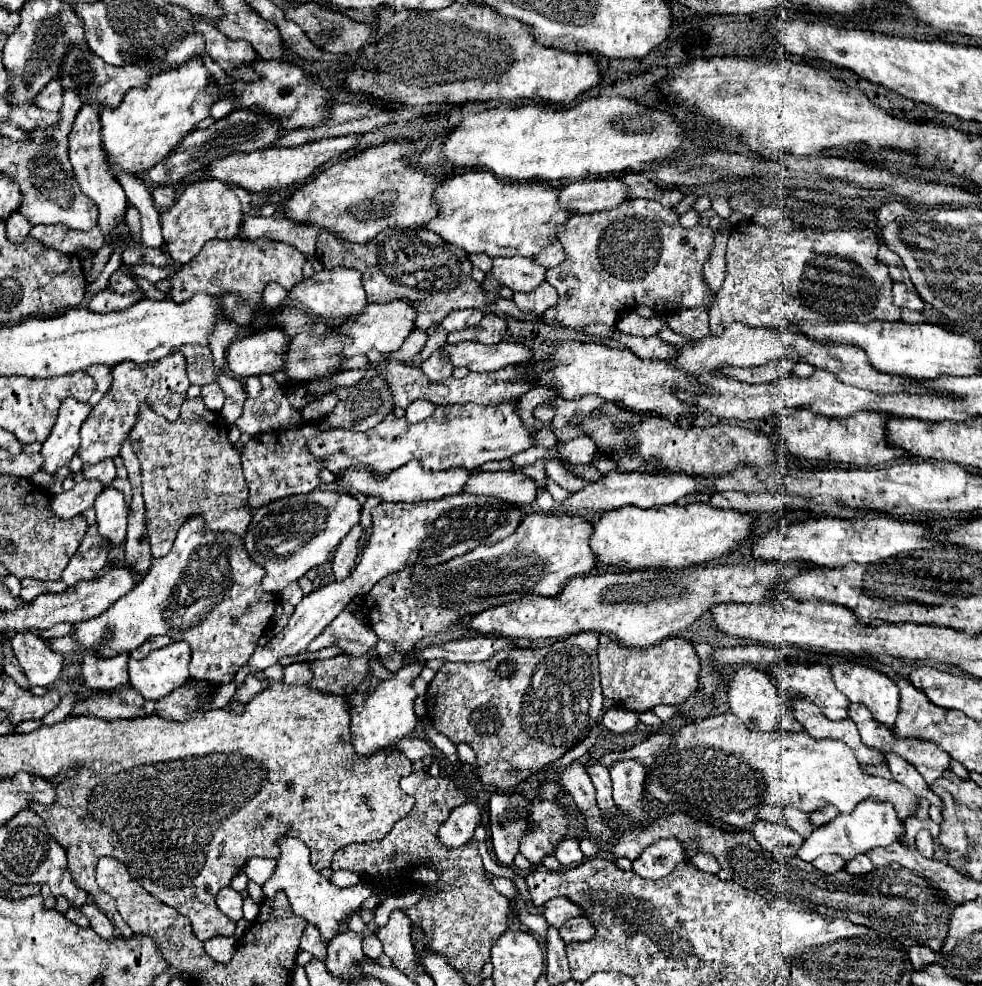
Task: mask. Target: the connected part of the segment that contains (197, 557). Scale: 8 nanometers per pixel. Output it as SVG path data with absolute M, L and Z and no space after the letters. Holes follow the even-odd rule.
M191 516L181 524L171 552L165 558L153 560L149 572L145 574L145 580L141 580L131 592L123 594L101 616L77 624L77 630L71 636L81 642L81 648L75 652L83 654L89 648L95 648L105 656L115 656L117 652L131 652L153 636L169 636L171 640L185 640L191 644L191 678L209 680L213 684L227 684L235 678L235 672L249 662L259 638L265 634L265 628L275 614L279 598L277 594L265 592L261 588L263 576L265 568L249 558L241 536L207 530L201 516ZM107 628L113 632L113 638L109 642L103 642Z

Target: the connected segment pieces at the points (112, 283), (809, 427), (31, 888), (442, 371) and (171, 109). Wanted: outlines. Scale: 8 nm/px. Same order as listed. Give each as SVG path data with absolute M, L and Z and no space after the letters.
M115 270L115 272L109 276L109 284L107 284L107 288L111 288L111 290L117 290L117 292L125 294L125 292L137 290L139 286L137 286L137 284L133 284L133 280L131 280L127 274L123 274L121 270Z
M799 408L791 418L777 424L785 450L797 460L821 460L833 464L849 464L855 468L871 468L883 466L889 460L901 458L907 452L901 448L889 448L887 444L887 414L877 412L857 412L855 416L845 418L829 418L815 416L813 412Z
M7 884L7 888L5 888L5 896L7 896L7 898L11 898L11 900L25 898L25 896L33 896L33 894L39 894L39 886L37 886L37 884L29 884L29 886L15 886L15 884Z
M435 350L431 354L431 358L421 364L421 368L429 376L429 380L433 380L433 382L453 376L453 364L449 360L449 354L441 352L441 350Z
M199 56L153 74L145 88L131 88L117 108L101 110L101 138L109 166L121 166L125 172L143 176L153 164L159 164L177 144L209 116L217 94L207 94L211 74Z

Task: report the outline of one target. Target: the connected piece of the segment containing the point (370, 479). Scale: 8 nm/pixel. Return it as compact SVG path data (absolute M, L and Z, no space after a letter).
M411 460L407 462L403 468L397 468L397 472L391 472L389 476L385 476L383 480L377 480L369 468L361 468L361 470L349 470L343 472L337 482L341 484L343 490L347 490L349 486L357 488L359 492L367 494L367 496L379 496L381 500L387 502L423 502L423 500L441 500L445 496L455 496L461 494L467 480L475 474L477 470L469 470L465 466L453 466L447 470L425 470L421 466L421 462Z

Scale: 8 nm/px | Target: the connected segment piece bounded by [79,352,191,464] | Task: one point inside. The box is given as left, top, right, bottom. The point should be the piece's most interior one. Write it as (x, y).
(164, 383)

